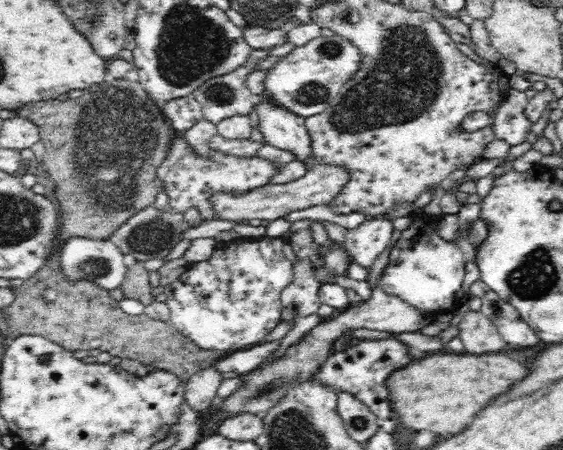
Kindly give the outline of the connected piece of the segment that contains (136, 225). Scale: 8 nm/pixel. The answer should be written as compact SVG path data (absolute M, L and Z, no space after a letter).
M154 205L145 206L145 209L138 210L137 213L123 222L121 227L117 228L110 240L125 254L131 255L137 261L151 261L151 259L160 259L167 257L173 247L185 237L185 231L193 229L195 225L185 221L183 212L177 211L171 205L165 209L156 209Z

